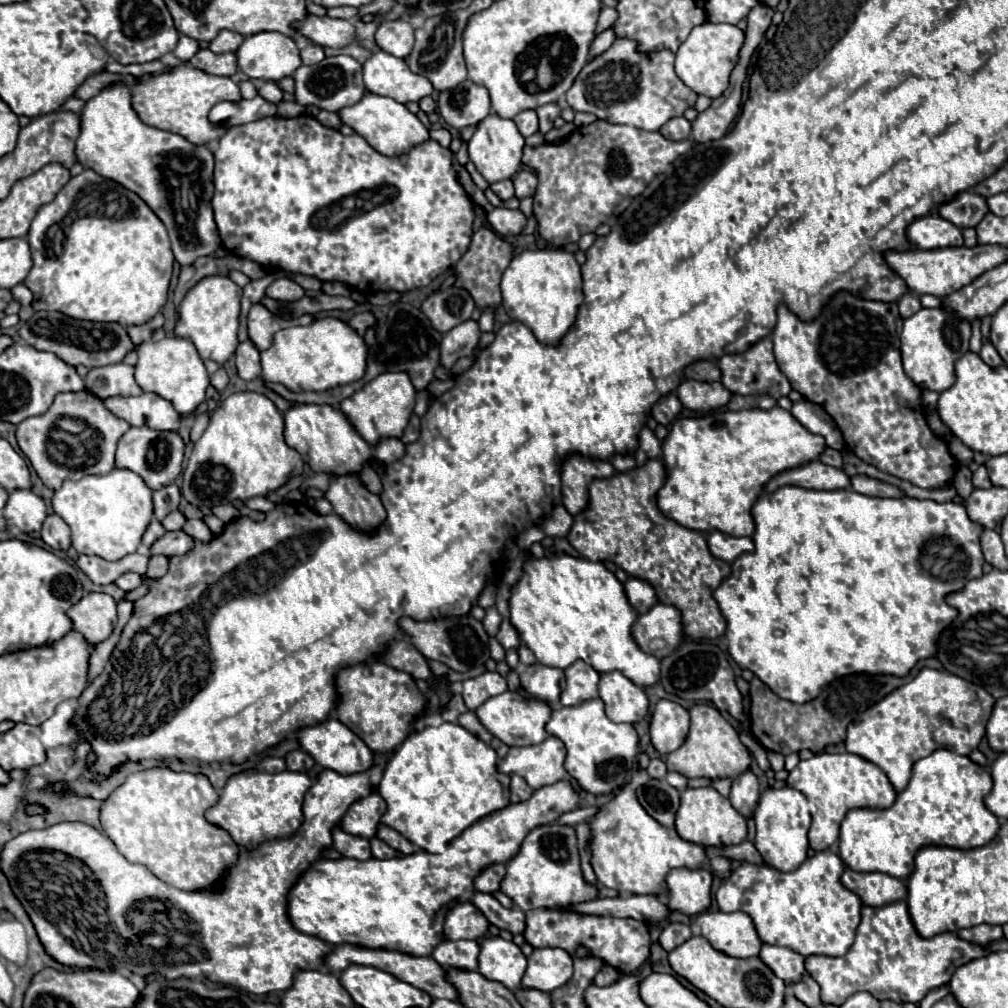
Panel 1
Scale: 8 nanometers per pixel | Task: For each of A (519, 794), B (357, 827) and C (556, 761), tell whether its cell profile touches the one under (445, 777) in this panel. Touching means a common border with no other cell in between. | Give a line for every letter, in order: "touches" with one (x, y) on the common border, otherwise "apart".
A: touches (509, 789)
B: touches (386, 805)
C: touches (499, 771)

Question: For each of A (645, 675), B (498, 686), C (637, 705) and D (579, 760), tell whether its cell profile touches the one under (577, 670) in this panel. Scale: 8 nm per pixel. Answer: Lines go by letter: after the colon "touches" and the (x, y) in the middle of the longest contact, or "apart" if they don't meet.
A: touches (586, 663)
B: apart
C: touches (597, 686)
D: touches (580, 704)

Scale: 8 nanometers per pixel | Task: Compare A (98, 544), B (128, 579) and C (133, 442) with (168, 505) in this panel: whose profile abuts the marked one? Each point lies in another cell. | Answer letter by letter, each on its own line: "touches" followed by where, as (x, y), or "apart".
A: touches (152, 503)
B: apart
C: touches (164, 485)

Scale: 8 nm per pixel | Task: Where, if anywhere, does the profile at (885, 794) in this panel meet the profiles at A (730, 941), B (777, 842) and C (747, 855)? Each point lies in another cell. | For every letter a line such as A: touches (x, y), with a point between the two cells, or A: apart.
A: apart
B: touches (809, 810)
C: apart

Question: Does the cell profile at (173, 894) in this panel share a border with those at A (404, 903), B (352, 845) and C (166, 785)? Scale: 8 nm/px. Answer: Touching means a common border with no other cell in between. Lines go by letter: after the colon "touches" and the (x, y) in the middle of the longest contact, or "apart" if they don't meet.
A: touches (288, 910)
B: touches (332, 835)
C: touches (162, 879)

